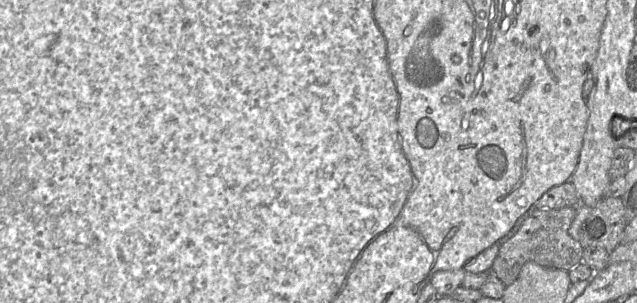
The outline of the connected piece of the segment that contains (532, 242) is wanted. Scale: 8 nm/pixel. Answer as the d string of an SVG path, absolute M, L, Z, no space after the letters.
M577 207L560 209L536 209L526 218L518 231L500 245L491 267L492 273L507 287L513 284L527 262L535 262L546 268L562 269L567 272L583 262L584 248L569 234Z

